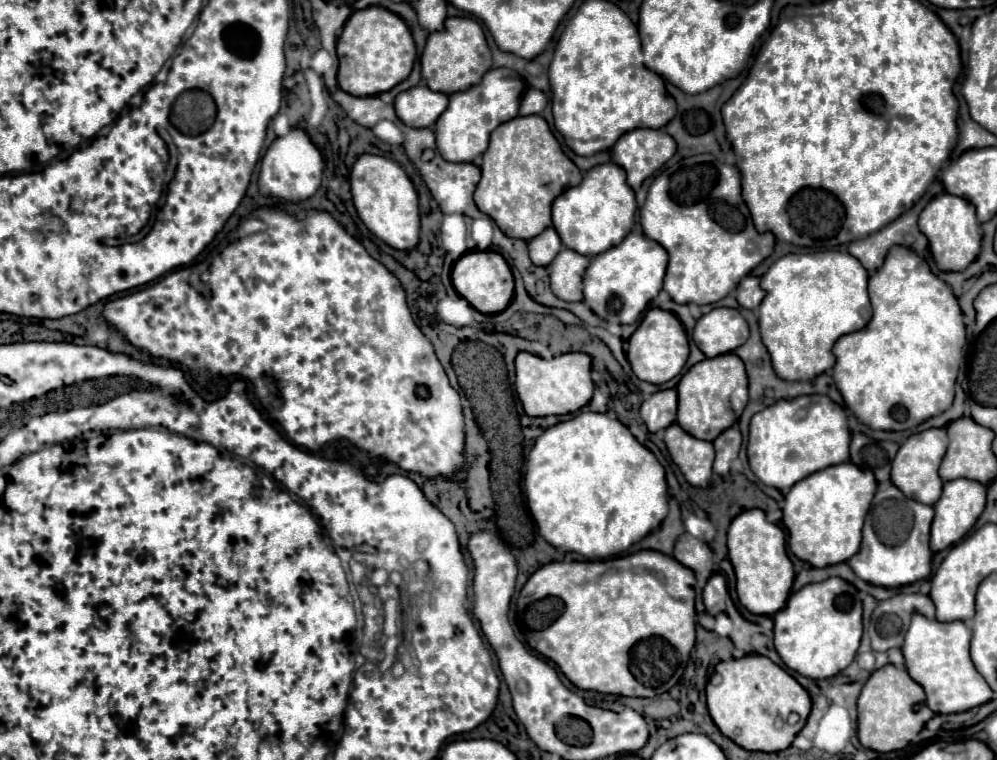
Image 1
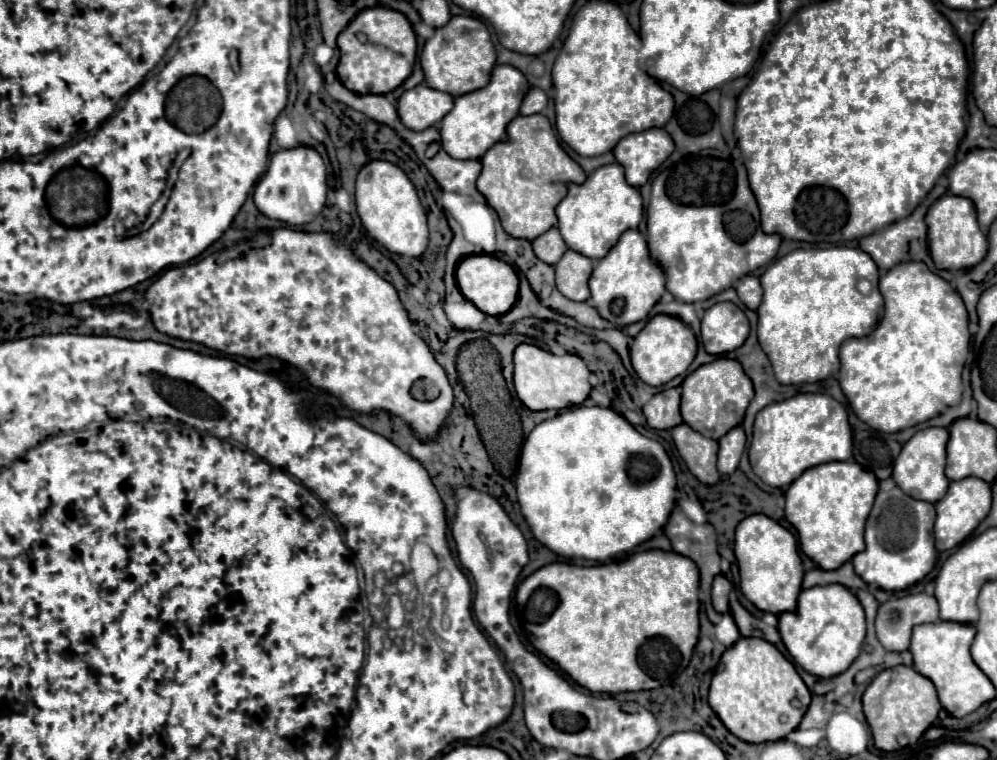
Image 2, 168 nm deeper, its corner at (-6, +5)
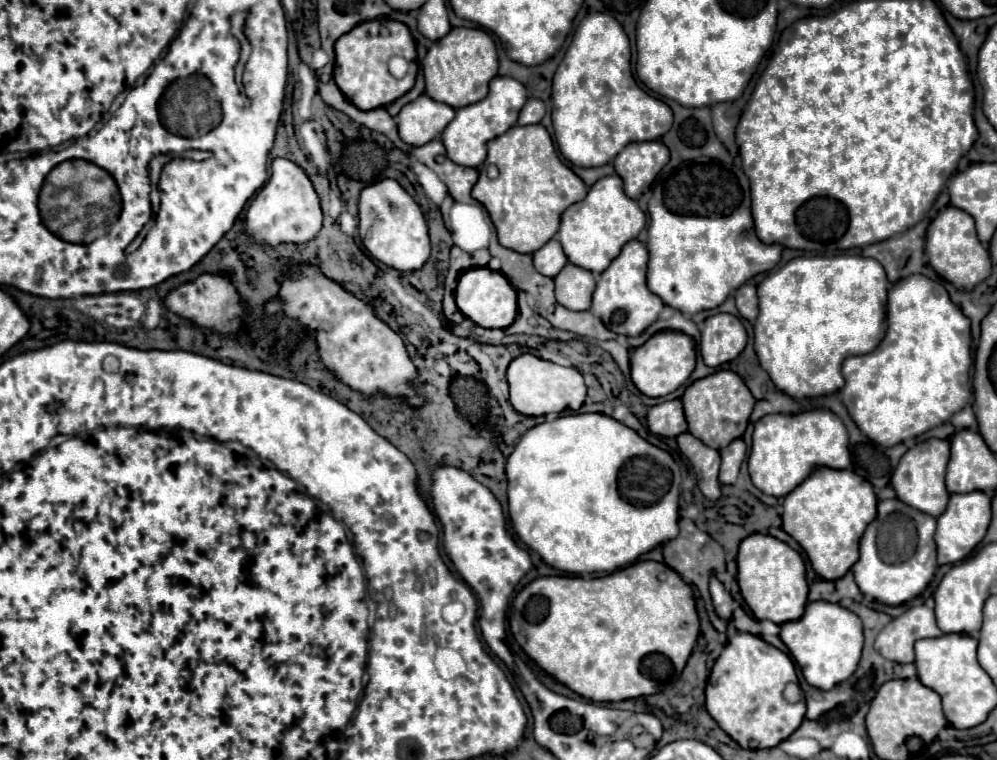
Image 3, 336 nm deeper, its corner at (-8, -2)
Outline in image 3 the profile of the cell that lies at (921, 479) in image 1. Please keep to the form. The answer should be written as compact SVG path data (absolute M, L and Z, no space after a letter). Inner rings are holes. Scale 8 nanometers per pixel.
M929 439L911 447L899 461L897 469L891 475L891 487L897 493L897 499L903 503L931 515L939 517L947 507L949 493L945 489L945 469L949 461L949 441L945 439Z

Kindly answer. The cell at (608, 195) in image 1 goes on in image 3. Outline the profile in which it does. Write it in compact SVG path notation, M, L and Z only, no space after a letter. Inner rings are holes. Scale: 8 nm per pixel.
M609 175L599 179L587 193L587 197L579 203L573 203L561 215L559 241L567 259L591 273L603 273L611 261L621 253L623 245L639 235L645 227L645 213L639 205L623 193L623 181L617 175Z

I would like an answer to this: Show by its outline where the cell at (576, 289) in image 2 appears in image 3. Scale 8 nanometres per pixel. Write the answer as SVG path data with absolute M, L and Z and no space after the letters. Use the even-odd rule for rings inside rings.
M567 263L553 281L559 305L571 311L587 311L591 307L591 295L595 291L595 277L591 271Z

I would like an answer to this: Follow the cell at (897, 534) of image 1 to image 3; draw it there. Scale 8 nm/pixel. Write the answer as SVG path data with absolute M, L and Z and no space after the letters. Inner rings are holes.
M899 499L879 501L877 517L861 539L861 557L851 569L861 593L893 607L921 595L937 569L937 549L933 535L935 519L931 515L921 513Z

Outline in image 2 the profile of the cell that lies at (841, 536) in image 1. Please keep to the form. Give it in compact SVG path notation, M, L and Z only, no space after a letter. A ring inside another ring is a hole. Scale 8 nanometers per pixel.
M827 462L827 464L819 464L819 466L805 470L805 474L801 474L785 492L785 498L787 498L785 518L797 530L801 550L813 562L817 562L823 570L837 570L843 562L851 560L857 552L865 550L863 526L865 526L865 520L867 520L869 510L873 506L878 487L877 476L873 472L861 468L857 462Z

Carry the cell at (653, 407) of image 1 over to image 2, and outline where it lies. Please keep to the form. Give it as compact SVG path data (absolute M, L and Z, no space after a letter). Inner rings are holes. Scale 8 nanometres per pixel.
M669 388L669 390L655 394L643 406L643 414L647 418L647 424L655 430L679 426L683 422L681 414L679 414L679 400L681 400L681 388Z

